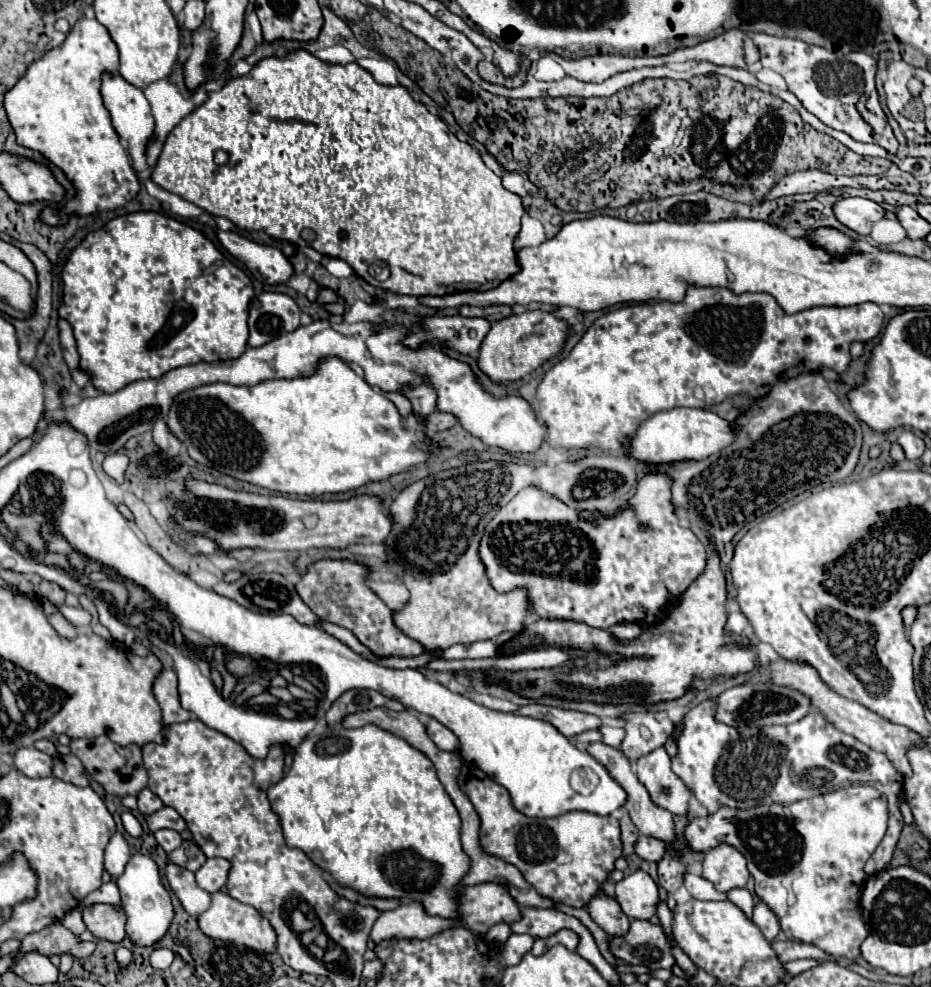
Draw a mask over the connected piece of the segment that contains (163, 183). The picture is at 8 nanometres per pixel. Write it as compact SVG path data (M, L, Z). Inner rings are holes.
M296 50L288 58L264 58L258 62L250 76L238 76L230 78L226 86L220 92L212 92L210 98L194 110L190 116L186 116L166 138L164 150L158 158L158 164L152 172L152 182L160 188L182 196L184 200L200 206L202 210L224 216L232 220L238 228L244 230L262 230L270 234L276 240L288 240L296 246L304 246L304 232L312 232L312 240L308 240L308 246L312 246L316 252L324 256L334 256L344 262L348 262L358 276L362 276L368 284L386 290L390 294L400 296L444 296L452 292L482 292L488 288L494 288L502 280L508 280L508 276L514 276L520 272L520 262L516 260L516 248L514 240L518 238L522 216L526 214L526 206L522 196L506 190L502 186L502 178L496 176L482 160L480 152L474 150L468 142L460 142L446 122L442 122L438 116L430 114L424 104L416 102L404 86L382 86L378 84L370 72L360 68L356 62L350 62L346 66L342 64L324 64L316 56L312 56L306 50ZM226 150L230 156L230 162L226 166L214 164L214 152ZM376 260L384 260L390 266L390 278L386 282L378 282L368 274L368 266Z

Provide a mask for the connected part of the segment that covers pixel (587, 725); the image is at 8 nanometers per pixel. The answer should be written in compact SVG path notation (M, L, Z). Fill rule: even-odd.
M530 704L530 706L520 708L518 712L524 716L538 718L538 720L548 720L566 738L582 734L586 730L602 728L602 720L598 716L574 712L574 710L560 710L560 708L550 708L550 706L542 706L542 704Z

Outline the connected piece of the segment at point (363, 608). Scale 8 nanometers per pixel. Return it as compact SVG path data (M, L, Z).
M318 560L308 566L302 580L296 584L298 596L310 606L314 614L320 618L334 622L338 626L348 628L366 648L370 648L374 654L384 656L420 656L420 654L432 654L442 656L440 652L424 652L416 640L410 636L404 636L400 628L396 628L392 620L392 608L386 606L366 584L366 578L370 574L370 568L352 562L352 560Z

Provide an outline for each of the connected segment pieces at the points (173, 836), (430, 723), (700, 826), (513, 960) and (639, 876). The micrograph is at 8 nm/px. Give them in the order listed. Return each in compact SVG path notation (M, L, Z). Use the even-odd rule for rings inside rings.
M158 830L158 832L154 832L154 836L156 836L156 842L166 852L172 852L182 844L182 838L180 838L180 834L176 830Z
M428 718L428 720L426 720L426 732L428 732L430 740L432 740L440 750L446 750L446 752L456 752L456 750L458 750L458 738L456 738L446 726L442 726L438 720Z
M854 784L842 790L834 790L828 794L820 794L820 796L812 796L806 800L798 800L792 804L762 804L750 810L738 810L738 808L718 808L714 814L708 816L700 816L700 818L692 818L688 822L688 826L684 828L684 840L688 844L690 850L694 852L708 852L712 848L716 848L718 844L730 844L736 850L742 852L742 856L748 860L748 870L756 882L756 896L760 900L764 900L764 904L768 904L768 908L772 908L772 912L776 912L778 922L782 932L786 934L788 940L798 940L804 944L812 944L822 948L824 952L836 956L836 958L846 958L846 960L854 960L860 956L860 944L866 940L868 930L866 924L862 920L862 912L860 912L860 896L864 890L864 880L866 880L866 872L864 872L864 864L866 860L872 856L872 852L876 850L876 846L880 844L880 840L886 834L886 824L888 824L888 806L884 800L884 794L880 794L876 788L868 786L868 784Z
M510 934L510 938L504 942L504 946L500 950L504 966L518 964L522 960L522 956L532 950L532 944L534 944L534 938L528 934Z
M636 870L634 874L628 874L624 880L620 880L616 884L614 896L616 896L622 912L628 918L650 920L656 914L658 886L642 870Z

